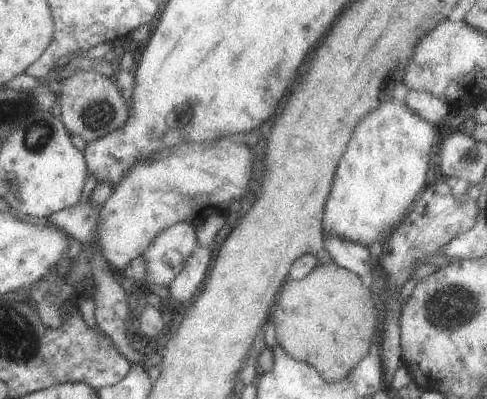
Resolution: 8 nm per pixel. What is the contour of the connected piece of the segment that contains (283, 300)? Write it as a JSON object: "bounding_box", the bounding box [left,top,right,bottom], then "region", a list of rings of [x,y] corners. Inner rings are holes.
{"bounding_box":[270,263,378,382],"region":[[[335,263],[318,265],[299,280],[287,280],[277,292],[270,318],[278,346],[293,360],[309,364],[327,382],[341,380],[367,352],[378,330],[378,310],[373,308],[366,280]]]}

